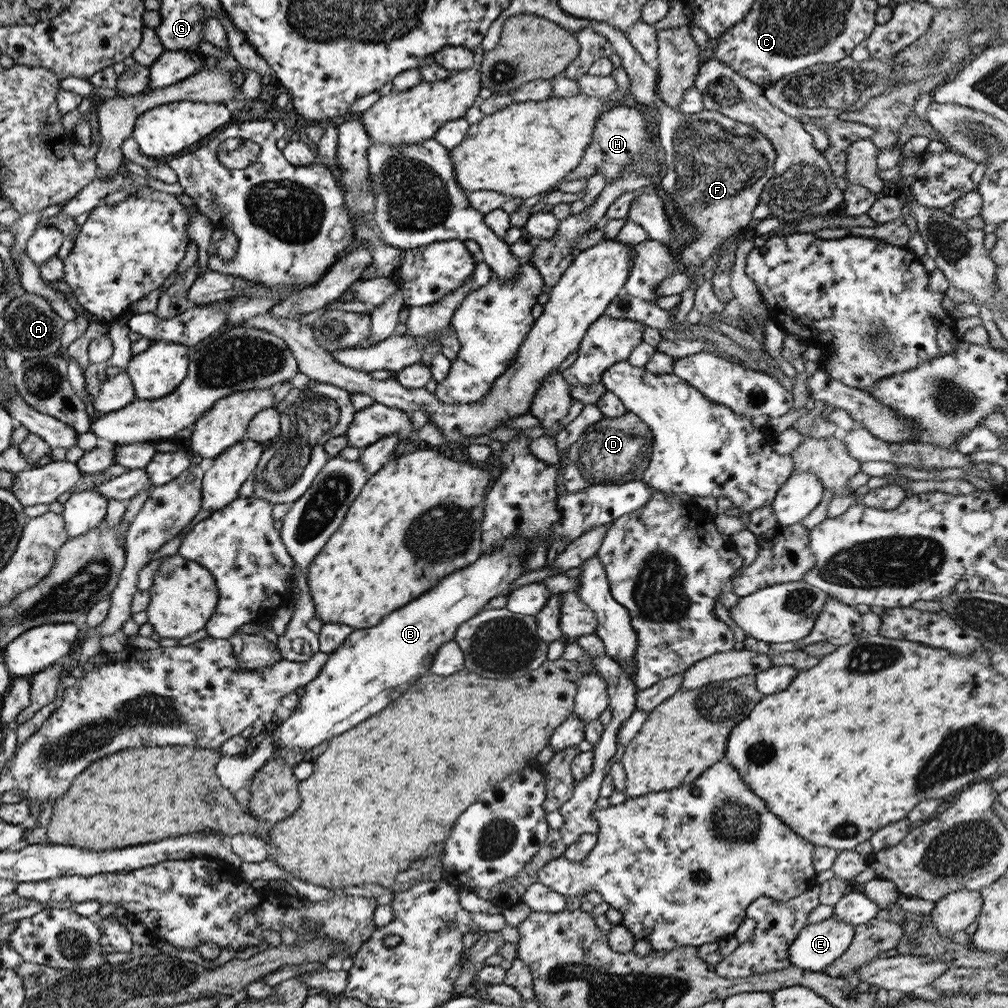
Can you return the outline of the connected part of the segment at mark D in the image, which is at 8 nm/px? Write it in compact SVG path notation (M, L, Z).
M629 411L620 418L602 417L576 441L567 458L580 469L582 476L592 484L609 485L614 482L640 480L647 469L653 445L650 427Z

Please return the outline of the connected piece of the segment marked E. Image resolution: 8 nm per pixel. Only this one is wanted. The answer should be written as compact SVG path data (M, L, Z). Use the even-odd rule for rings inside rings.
M833 916L806 925L789 948L792 965L812 972L822 972L851 945L855 926L838 922Z

